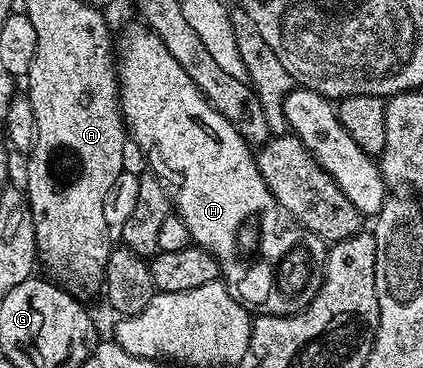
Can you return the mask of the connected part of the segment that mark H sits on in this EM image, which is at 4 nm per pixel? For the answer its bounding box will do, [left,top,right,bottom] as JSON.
[115,24,327,316]

